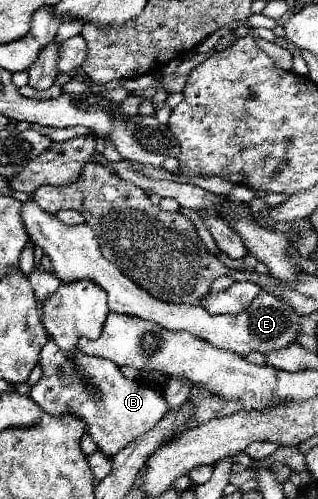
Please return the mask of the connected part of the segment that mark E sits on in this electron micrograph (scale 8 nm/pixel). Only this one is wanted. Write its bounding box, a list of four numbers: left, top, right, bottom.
[22,200,302,356]

